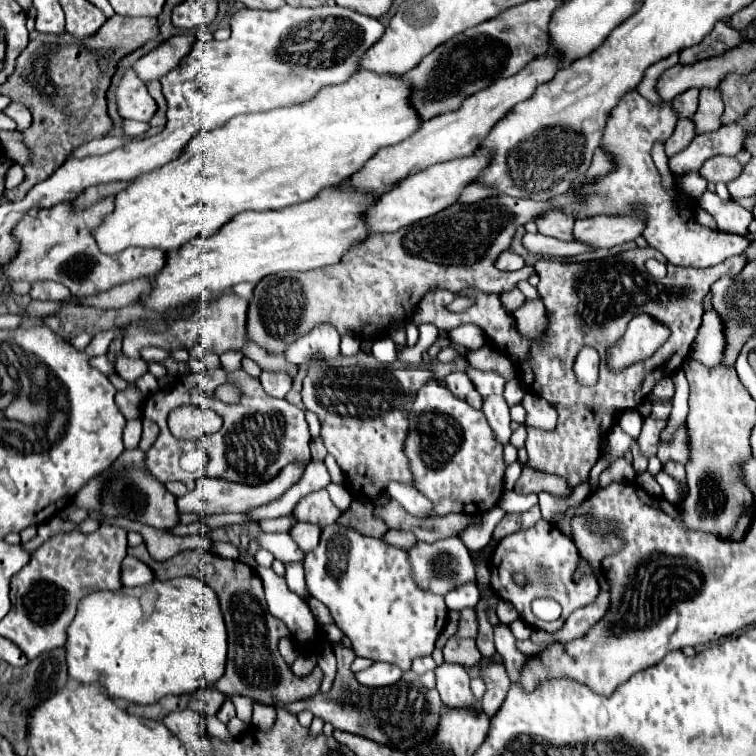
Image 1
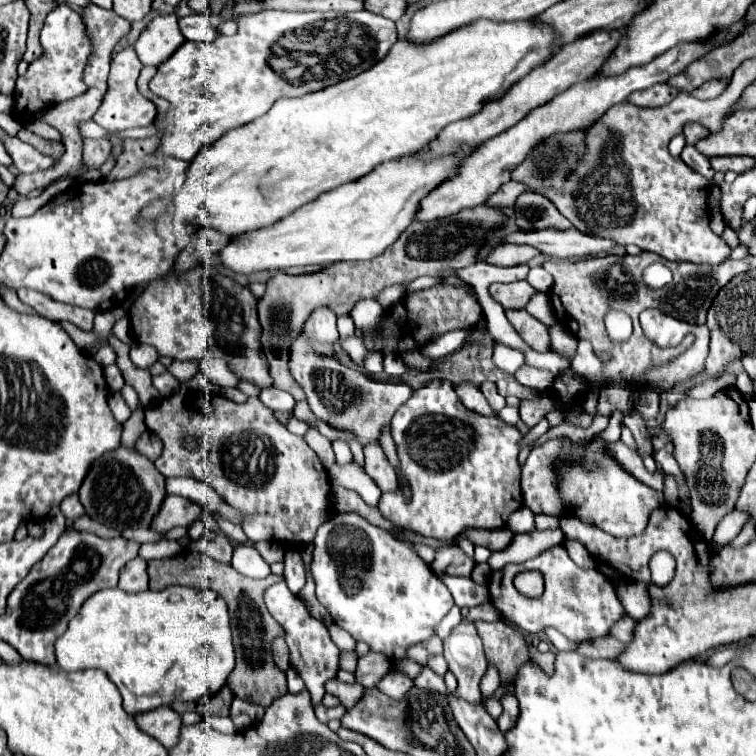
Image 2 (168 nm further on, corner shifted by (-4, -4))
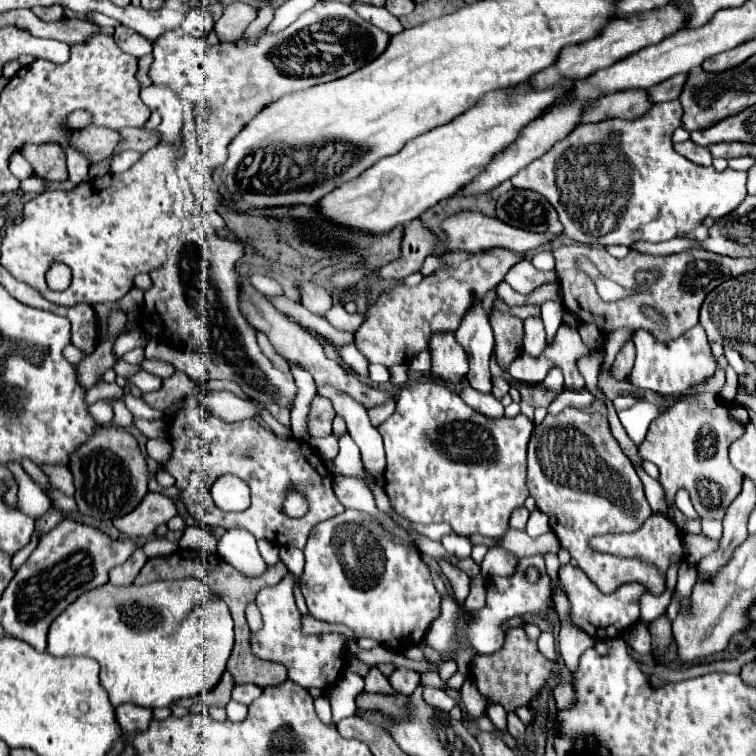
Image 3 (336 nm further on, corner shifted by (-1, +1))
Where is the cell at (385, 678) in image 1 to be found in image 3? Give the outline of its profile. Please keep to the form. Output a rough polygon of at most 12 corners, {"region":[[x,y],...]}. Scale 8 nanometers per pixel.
{"region":[[396,668],[388,680],[398,694],[410,696],[420,674]]}

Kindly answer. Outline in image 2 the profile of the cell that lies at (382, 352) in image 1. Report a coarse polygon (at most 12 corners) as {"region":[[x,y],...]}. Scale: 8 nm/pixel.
{"region":[[367,353],[363,369],[367,373],[383,371],[383,355]]}

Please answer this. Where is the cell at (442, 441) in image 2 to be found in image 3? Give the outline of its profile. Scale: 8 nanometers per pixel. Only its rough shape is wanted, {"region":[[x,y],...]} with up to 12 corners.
{"region":[[406,384],[378,426],[394,510],[502,538],[534,424]]}

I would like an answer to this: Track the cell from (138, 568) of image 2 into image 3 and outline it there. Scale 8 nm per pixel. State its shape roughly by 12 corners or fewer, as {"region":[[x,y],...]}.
{"region":[[140,548],[110,570],[110,584],[128,586],[148,560]]}

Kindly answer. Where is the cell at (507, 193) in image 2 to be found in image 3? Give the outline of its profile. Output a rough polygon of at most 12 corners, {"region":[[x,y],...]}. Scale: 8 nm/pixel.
{"region":[[678,100],[578,126],[512,184],[580,244],[664,242],[746,198],[678,158]]}

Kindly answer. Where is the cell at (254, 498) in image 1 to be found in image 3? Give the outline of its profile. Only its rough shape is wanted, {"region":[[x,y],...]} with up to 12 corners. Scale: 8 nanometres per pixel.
{"region":[[148,492],[114,526],[130,538],[150,538],[176,516],[174,502]]}

